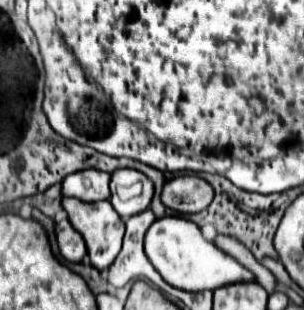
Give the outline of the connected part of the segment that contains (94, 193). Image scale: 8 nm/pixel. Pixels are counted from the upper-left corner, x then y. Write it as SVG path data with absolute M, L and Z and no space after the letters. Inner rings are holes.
M84 169L62 181L62 197L76 197L84 203L96 203L110 197L110 175L98 169Z

